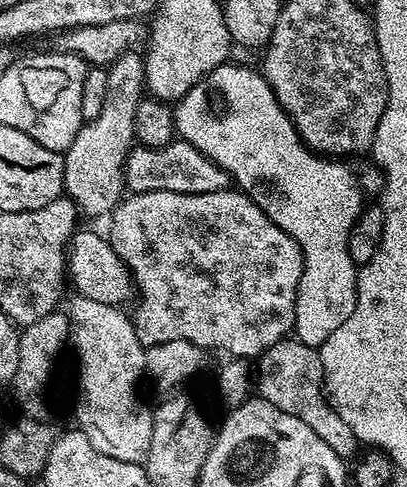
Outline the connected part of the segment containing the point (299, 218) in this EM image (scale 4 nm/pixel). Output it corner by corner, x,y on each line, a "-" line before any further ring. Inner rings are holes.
227,62
212,70
188,94
176,104
176,132
196,150
200,150
212,162
227,173
248,199
280,230
284,230
300,246
302,251
302,273
300,286
296,290
296,314
294,315
293,335
308,346
321,349
322,343
348,318
356,306
359,265
352,262
350,236
354,225
362,217
362,184
358,176
342,158
331,158
325,154
311,152
300,138
290,115
280,104
272,86
261,71
254,66
244,66

